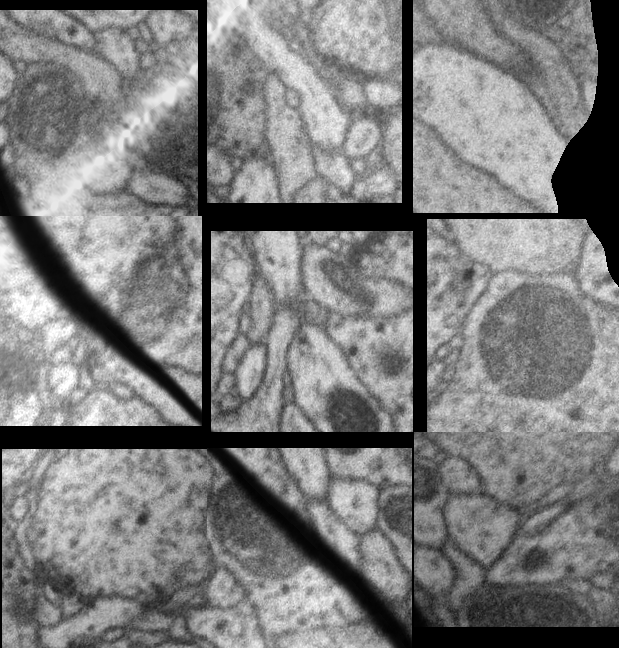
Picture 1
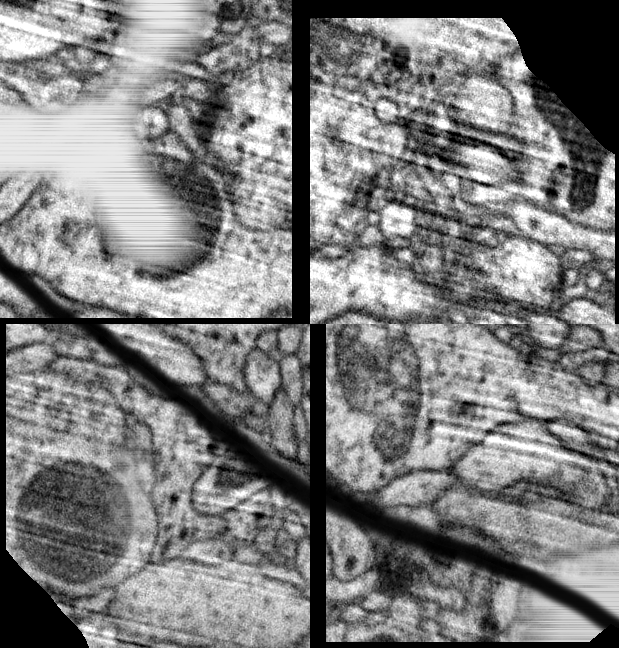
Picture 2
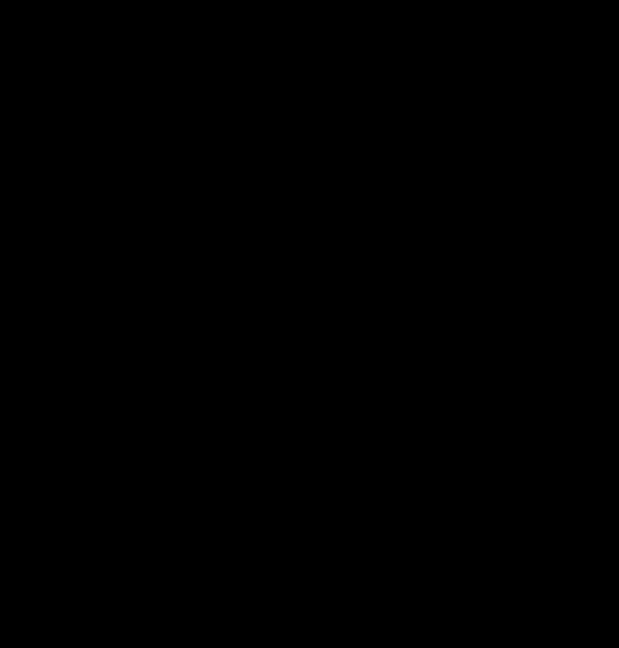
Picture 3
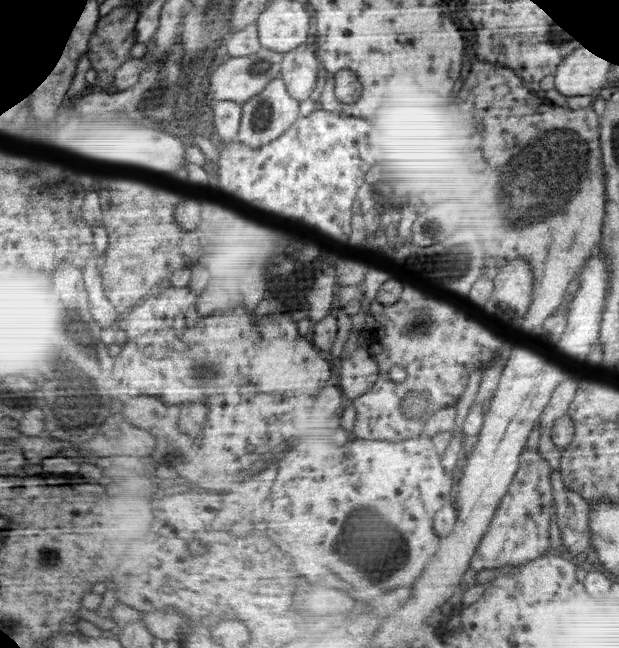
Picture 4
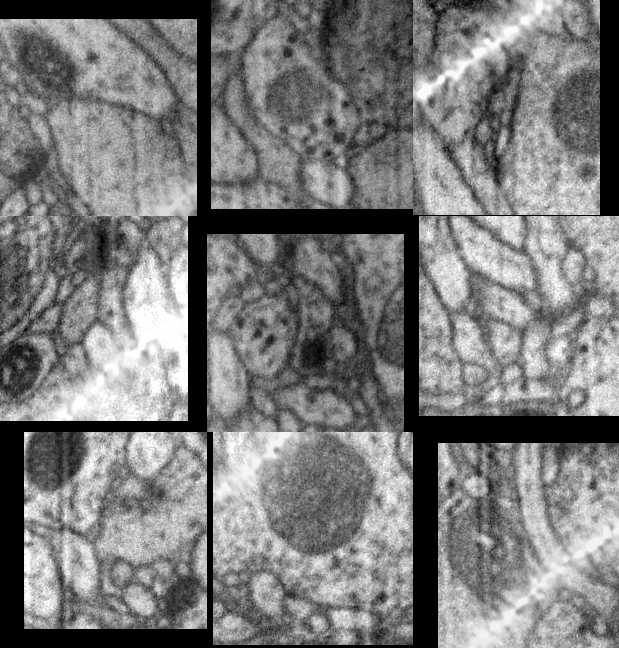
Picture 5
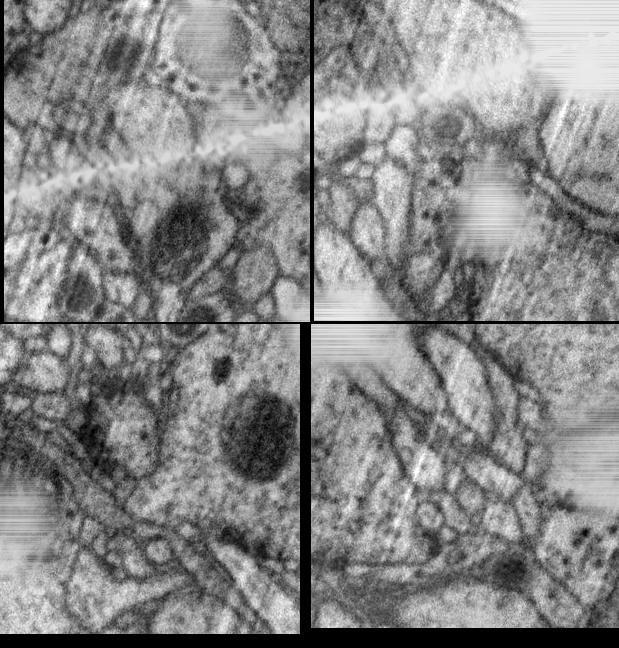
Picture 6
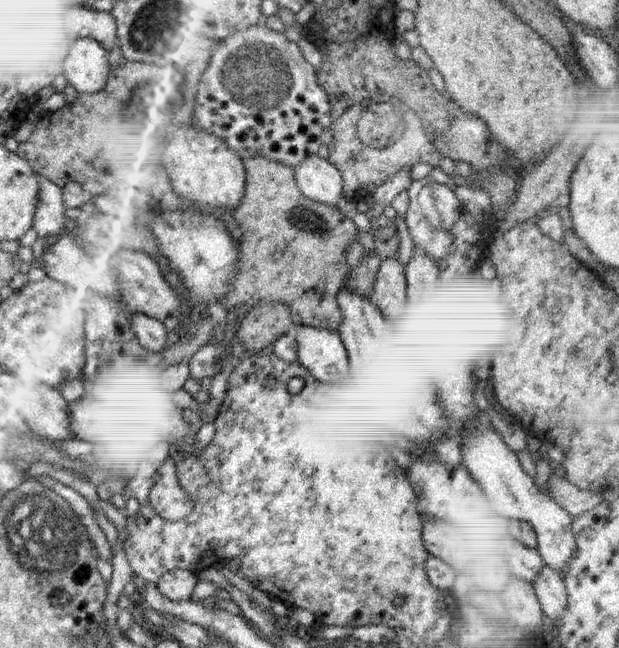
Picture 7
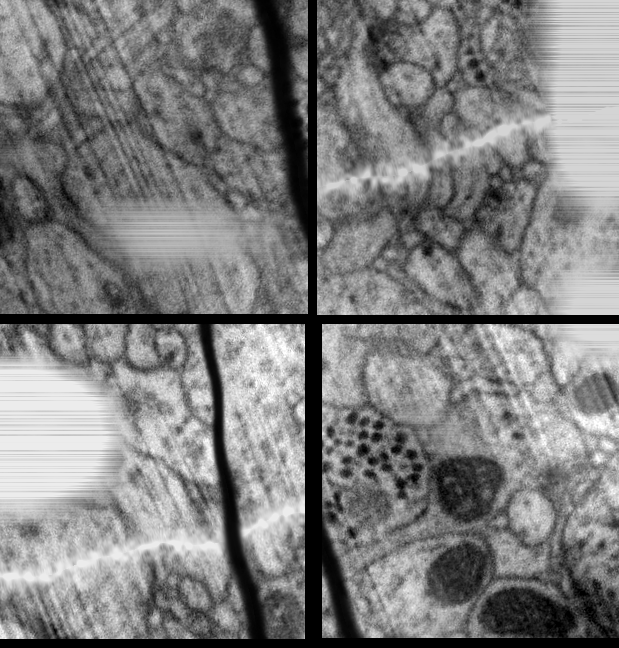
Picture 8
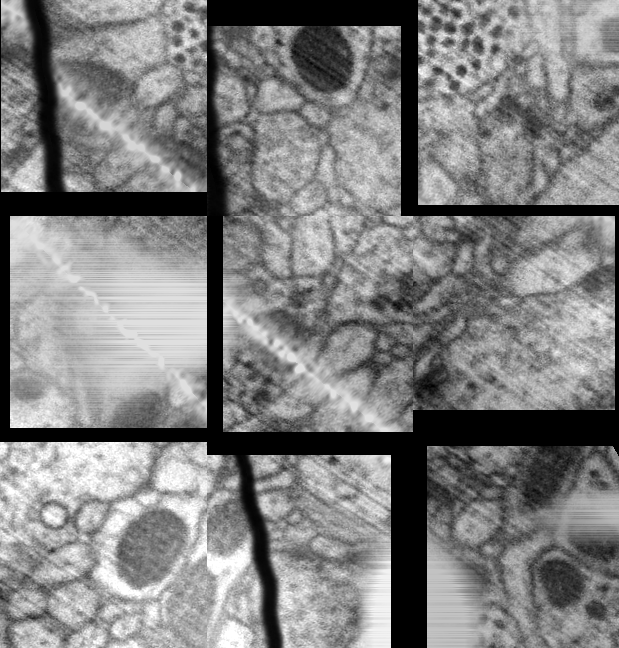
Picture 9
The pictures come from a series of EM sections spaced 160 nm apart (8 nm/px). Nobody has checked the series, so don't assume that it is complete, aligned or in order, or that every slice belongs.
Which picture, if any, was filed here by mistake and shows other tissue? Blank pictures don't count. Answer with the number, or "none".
4

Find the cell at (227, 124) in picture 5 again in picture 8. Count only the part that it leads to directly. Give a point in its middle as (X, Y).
(402, 387)

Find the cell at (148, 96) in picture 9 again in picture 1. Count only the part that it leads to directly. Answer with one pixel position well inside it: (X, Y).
(163, 189)

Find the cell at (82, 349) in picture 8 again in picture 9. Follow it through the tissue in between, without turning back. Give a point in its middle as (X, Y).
(82, 644)

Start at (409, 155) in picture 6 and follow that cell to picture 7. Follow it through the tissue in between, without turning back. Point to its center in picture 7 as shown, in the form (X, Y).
(434, 209)

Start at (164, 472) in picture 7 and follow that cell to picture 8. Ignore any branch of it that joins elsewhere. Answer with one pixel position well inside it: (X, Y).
(407, 85)

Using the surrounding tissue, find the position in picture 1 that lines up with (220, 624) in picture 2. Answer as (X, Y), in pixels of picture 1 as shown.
(452, 163)

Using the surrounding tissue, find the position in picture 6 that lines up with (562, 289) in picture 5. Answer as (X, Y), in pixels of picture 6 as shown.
(511, 432)

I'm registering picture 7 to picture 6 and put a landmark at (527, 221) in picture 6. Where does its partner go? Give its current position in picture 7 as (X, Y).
(543, 271)

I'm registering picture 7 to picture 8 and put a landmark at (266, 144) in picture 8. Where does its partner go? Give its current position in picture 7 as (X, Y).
(396, 109)

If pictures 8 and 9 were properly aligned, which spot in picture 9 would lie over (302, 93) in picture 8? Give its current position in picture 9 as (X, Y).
(194, 44)

